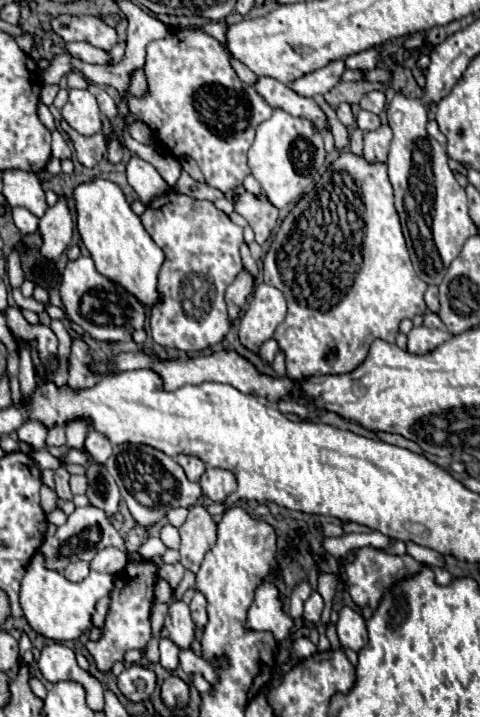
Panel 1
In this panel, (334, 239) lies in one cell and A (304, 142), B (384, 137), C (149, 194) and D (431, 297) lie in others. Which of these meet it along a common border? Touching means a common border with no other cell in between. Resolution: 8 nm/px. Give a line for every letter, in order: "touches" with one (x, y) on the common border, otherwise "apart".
A: touches (315, 181)
B: touches (372, 162)
C: apart
D: touches (423, 297)

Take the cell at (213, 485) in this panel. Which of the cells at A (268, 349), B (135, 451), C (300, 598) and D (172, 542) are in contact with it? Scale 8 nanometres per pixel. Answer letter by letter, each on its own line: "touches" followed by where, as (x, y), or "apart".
A: apart
B: touches (201, 489)
C: apart
D: apart

